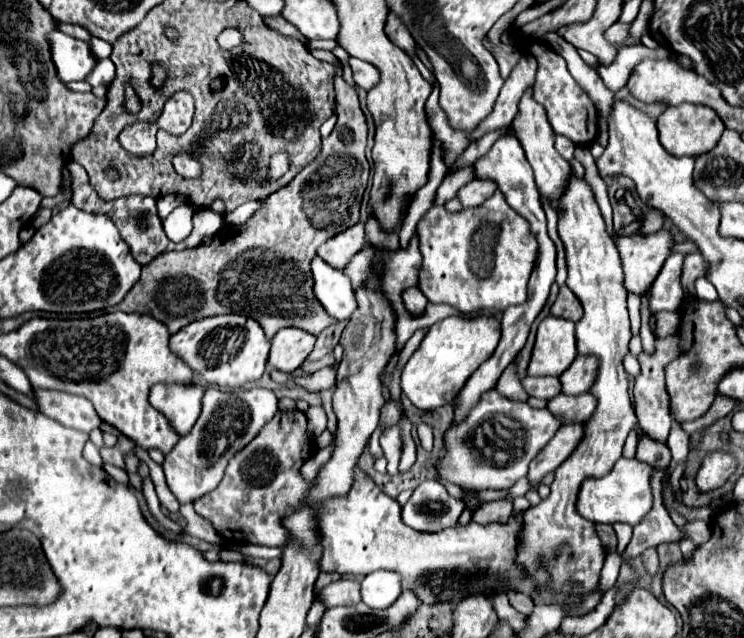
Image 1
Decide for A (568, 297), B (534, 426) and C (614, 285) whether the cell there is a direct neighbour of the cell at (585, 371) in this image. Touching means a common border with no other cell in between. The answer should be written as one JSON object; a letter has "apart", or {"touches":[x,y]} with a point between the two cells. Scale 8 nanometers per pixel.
{"A":"apart","B":"apart","C":{"touches":[598,367]}}

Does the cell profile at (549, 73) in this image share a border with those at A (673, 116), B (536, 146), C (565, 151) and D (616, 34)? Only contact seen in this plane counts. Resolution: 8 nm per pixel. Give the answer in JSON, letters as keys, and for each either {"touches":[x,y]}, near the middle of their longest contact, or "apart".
{"A":"apart","B":{"touches":[545,110]},"C":{"touches":[568,137]},"D":"apart"}

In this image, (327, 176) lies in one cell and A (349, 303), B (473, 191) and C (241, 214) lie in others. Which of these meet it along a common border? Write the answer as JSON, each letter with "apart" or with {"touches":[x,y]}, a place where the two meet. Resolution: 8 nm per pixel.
{"A":{"touches":[316,295]},"B":"apart","C":{"touches":[249,218]}}

